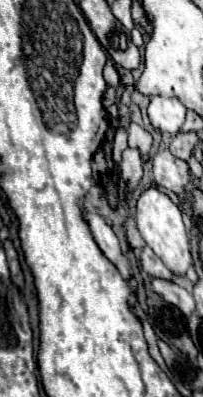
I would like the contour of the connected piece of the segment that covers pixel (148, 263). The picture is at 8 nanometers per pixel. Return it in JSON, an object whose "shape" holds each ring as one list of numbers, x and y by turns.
{"shape":[[149,247,141,249,141,267,151,277,159,277,159,279,167,279,167,281,173,279,173,273,163,265,163,261]]}

